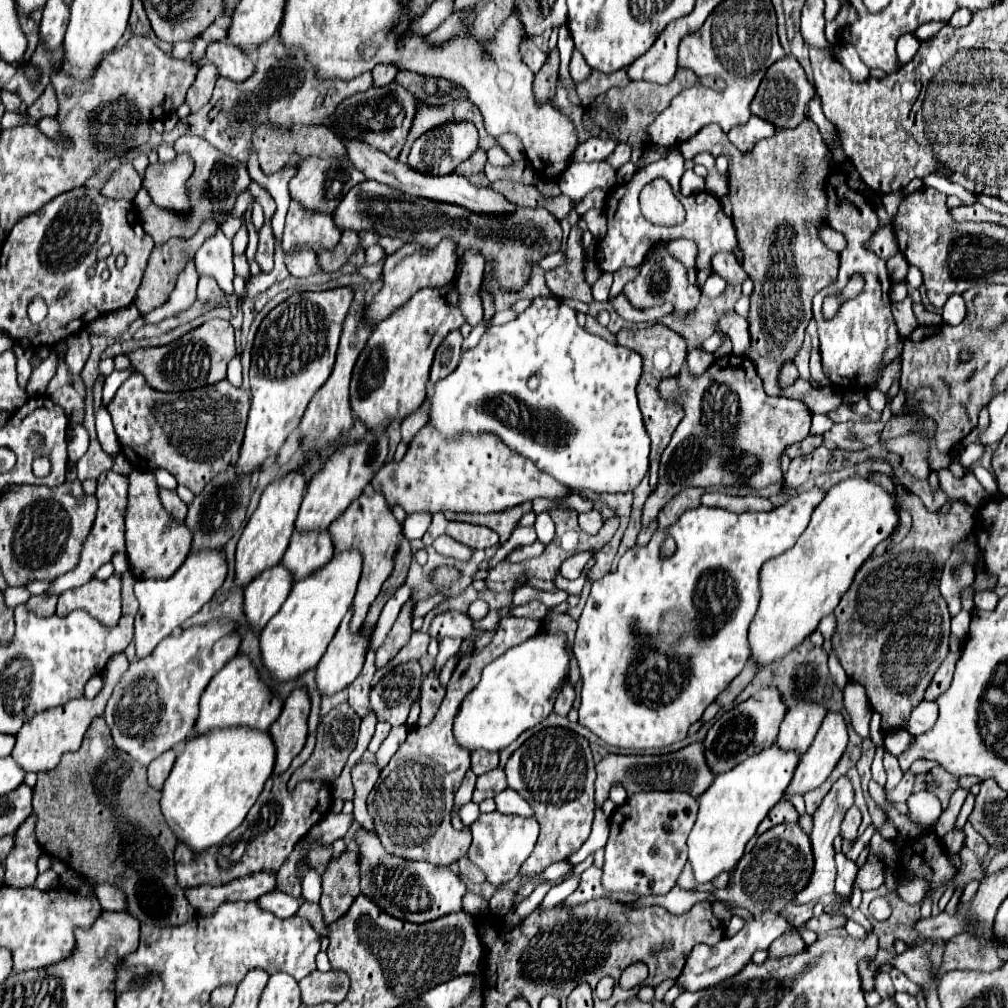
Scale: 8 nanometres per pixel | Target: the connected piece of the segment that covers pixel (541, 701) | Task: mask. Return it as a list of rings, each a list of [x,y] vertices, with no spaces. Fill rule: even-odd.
[[[544,633],[508,649],[500,659],[484,667],[480,683],[462,701],[454,721],[458,745],[468,751],[502,751],[524,731],[542,723],[554,709],[552,701],[568,677],[568,665],[570,651],[564,633]]]

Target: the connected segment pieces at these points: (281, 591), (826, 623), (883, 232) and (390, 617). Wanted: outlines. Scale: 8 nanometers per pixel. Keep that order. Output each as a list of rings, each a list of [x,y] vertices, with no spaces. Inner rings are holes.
[[[278,563],[272,569],[260,573],[246,587],[244,613],[254,631],[264,629],[272,615],[278,613],[278,609],[282,607],[292,589],[292,583],[294,583],[292,573],[282,563]]]
[[[834,615],[824,617],[824,619],[820,621],[818,629],[820,629],[820,633],[824,635],[824,639],[830,639],[830,637],[832,637],[832,633],[834,633],[834,629],[836,629],[836,619],[834,619]]]
[[[892,225],[880,228],[868,241],[867,246],[880,258],[888,259],[898,251]]]
[[[402,585],[400,589],[398,589],[398,593],[386,603],[386,607],[384,607],[384,611],[382,611],[382,615],[380,615],[380,619],[378,619],[378,625],[376,625],[376,631],[374,631],[374,641],[372,641],[372,649],[376,649],[382,641],[384,641],[384,637],[388,635],[388,631],[390,631],[390,627],[394,625],[394,621],[396,621],[396,617],[398,617],[398,613],[400,613],[400,609],[402,609],[402,605],[410,599],[410,595],[412,595],[412,587],[408,587],[408,585]]]

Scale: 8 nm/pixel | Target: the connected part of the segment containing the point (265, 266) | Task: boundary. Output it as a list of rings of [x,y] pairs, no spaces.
[[[265,220],[264,226],[259,231],[259,243],[255,255],[255,260],[264,273],[269,273],[274,265],[275,241],[270,225],[271,221]]]

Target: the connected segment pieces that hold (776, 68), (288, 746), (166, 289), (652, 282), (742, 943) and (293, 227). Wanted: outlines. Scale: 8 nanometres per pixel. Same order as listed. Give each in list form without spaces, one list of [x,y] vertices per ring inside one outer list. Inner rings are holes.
[[[786,55],[784,59],[776,61],[764,75],[758,93],[752,101],[752,115],[766,119],[768,123],[774,125],[776,131],[784,131],[784,129],[794,129],[796,125],[800,125],[806,119],[806,111],[808,111],[808,103],[814,99],[816,91],[814,87],[808,83],[806,73],[802,69],[802,65],[798,63],[798,59],[794,55]]]
[[[300,687],[290,693],[284,701],[280,717],[270,725],[270,735],[276,743],[276,767],[274,773],[282,773],[290,767],[292,759],[302,751],[308,733],[310,697],[308,689]]]
[[[206,219],[204,223],[200,225],[200,229],[194,233],[194,237],[190,237],[188,241],[182,241],[182,239],[170,239],[166,241],[164,245],[160,247],[154,247],[152,249],[152,255],[148,259],[148,267],[144,271],[144,277],[142,277],[142,283],[136,291],[136,297],[134,297],[134,305],[138,307],[138,311],[142,315],[150,313],[154,307],[160,307],[164,303],[164,299],[168,299],[168,293],[172,293],[174,285],[176,285],[176,277],[178,273],[182,271],[182,267],[186,265],[186,259],[188,257],[194,257],[196,255],[196,249],[202,245],[202,241],[210,235],[214,235],[218,229],[218,223],[214,219]]]
[[[662,241],[658,243],[658,247],[654,247],[648,257],[644,259],[644,269],[636,275],[636,279],[632,279],[630,283],[626,283],[624,287],[624,295],[630,299],[630,303],[638,309],[646,309],[646,307],[654,307],[654,305],[662,305],[662,303],[672,303],[676,307],[676,313],[688,313],[698,305],[700,299],[700,289],[688,283],[686,277],[686,267],[676,261],[672,257],[672,253],[668,253],[662,247]]]
[[[760,913],[758,917],[748,919],[744,929],[740,933],[736,933],[734,937],[724,939],[714,947],[696,945],[692,949],[690,957],[688,957],[688,963],[686,963],[684,971],[682,971],[682,975],[678,977],[678,983],[682,983],[686,987],[686,991],[700,991],[700,989],[710,987],[714,983],[720,983],[720,981],[736,975],[750,961],[754,951],[768,949],[774,939],[778,939],[784,933],[788,933],[790,929],[794,929],[794,927],[790,925],[790,921],[782,913]]]
[[[292,201],[286,215],[286,229],[282,249],[286,253],[308,247],[308,249],[332,249],[340,241],[340,229],[334,223],[334,213],[310,211],[300,203]]]

